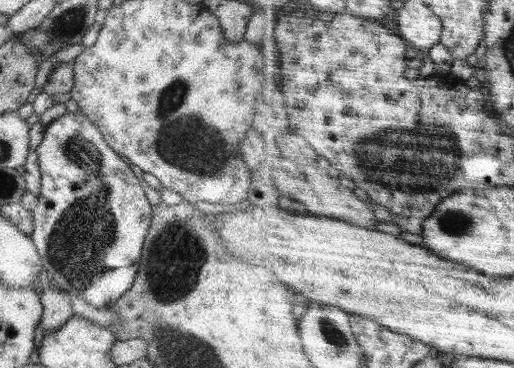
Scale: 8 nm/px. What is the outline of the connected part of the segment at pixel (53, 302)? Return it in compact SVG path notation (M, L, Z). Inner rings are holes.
M45 273L38 283L37 290L41 303L44 305L40 323L44 327L45 335L58 330L74 313L70 295L49 284Z

